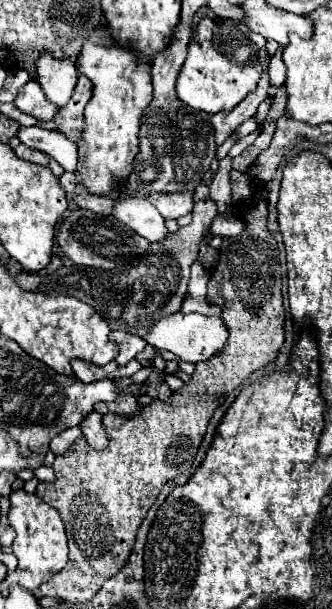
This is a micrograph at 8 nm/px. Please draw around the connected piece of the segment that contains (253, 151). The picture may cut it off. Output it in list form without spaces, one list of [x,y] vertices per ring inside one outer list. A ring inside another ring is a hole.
[[[266,123],[264,129],[262,129],[262,133],[258,135],[258,139],[256,139],[252,145],[248,145],[238,157],[234,157],[232,167],[238,169],[238,171],[248,171],[248,167],[252,167],[252,163],[256,163],[258,155],[260,155],[264,149],[268,149],[274,131],[276,131],[276,123]]]

